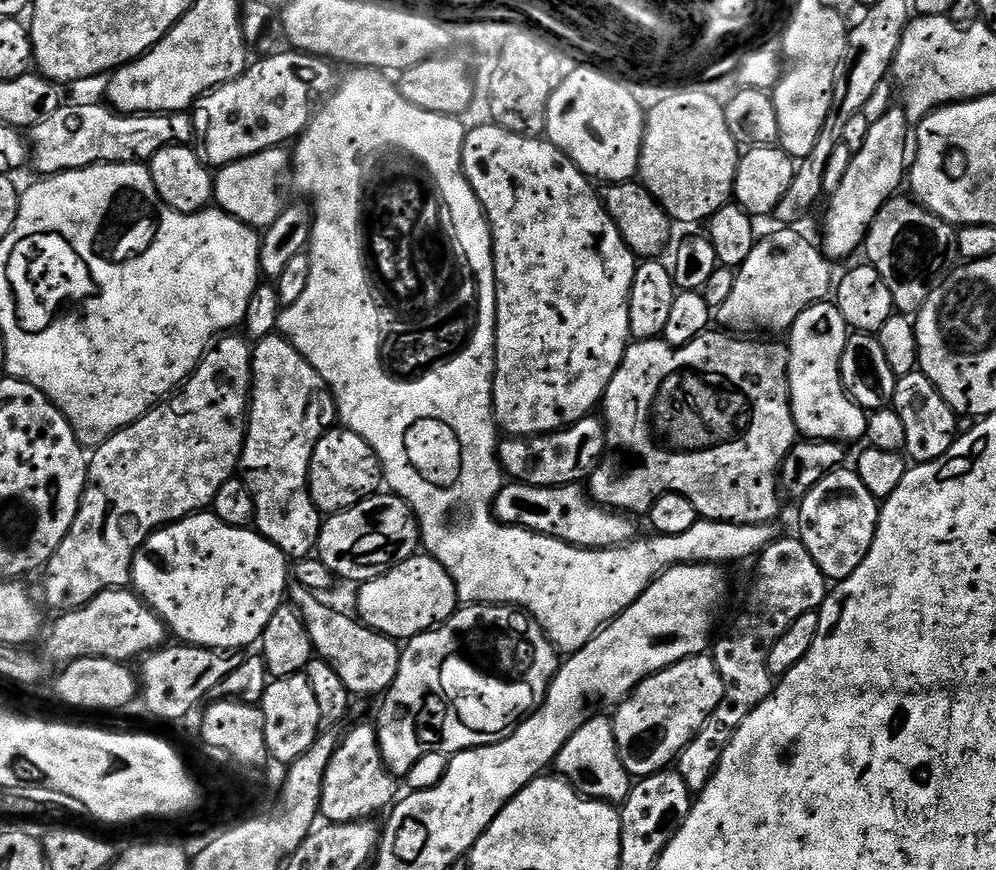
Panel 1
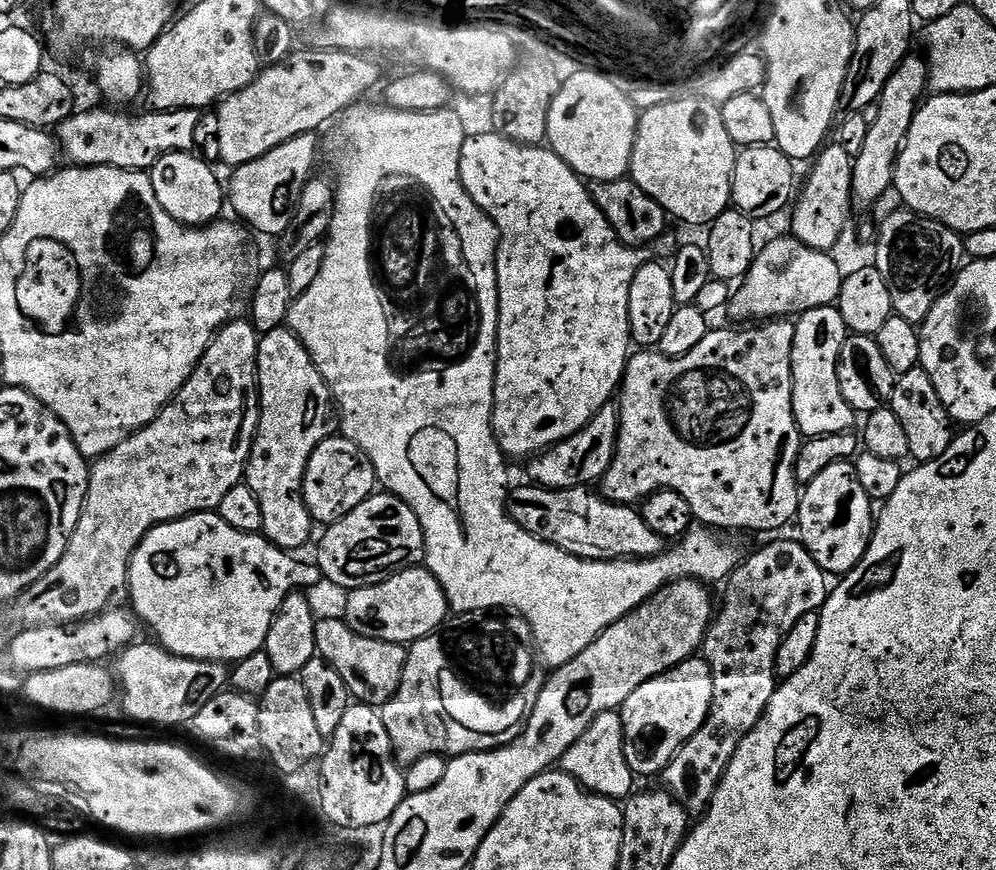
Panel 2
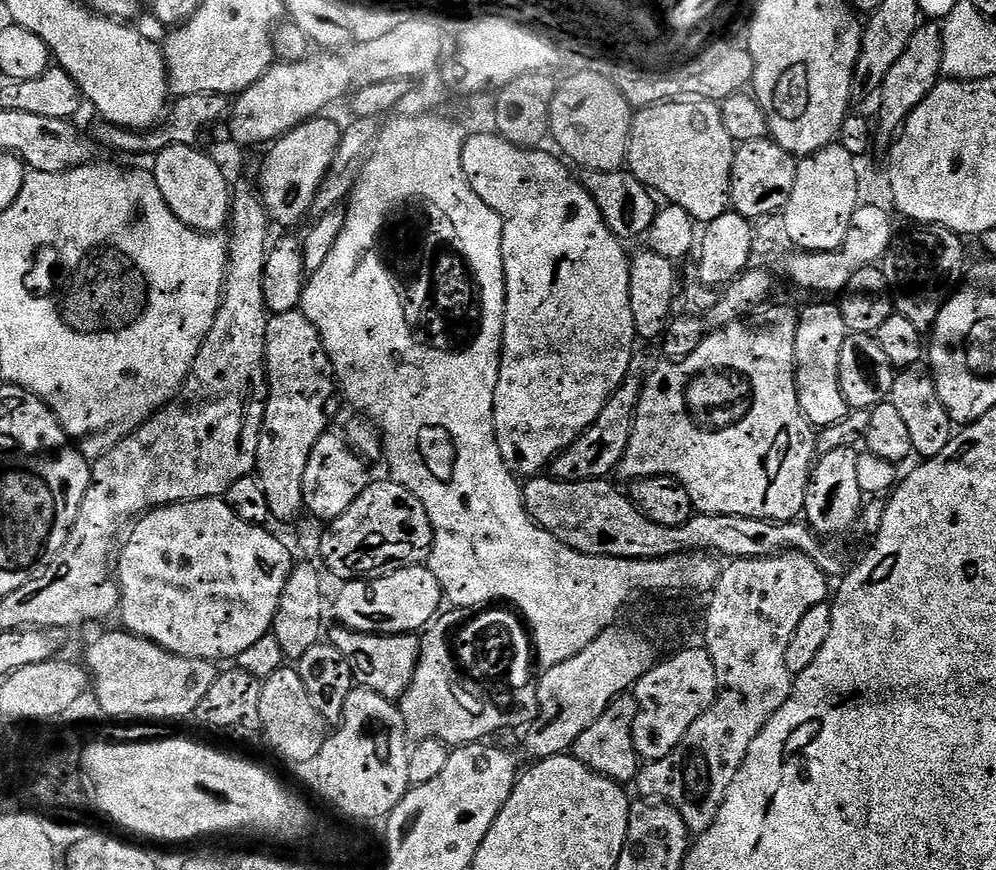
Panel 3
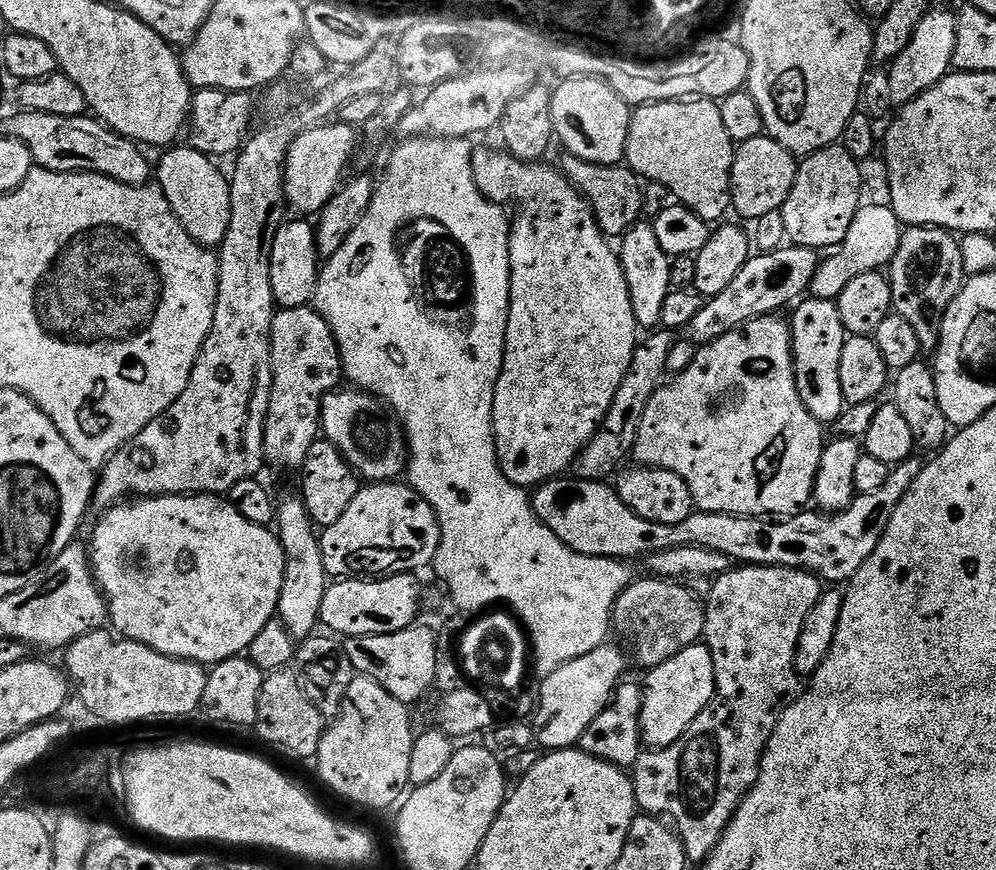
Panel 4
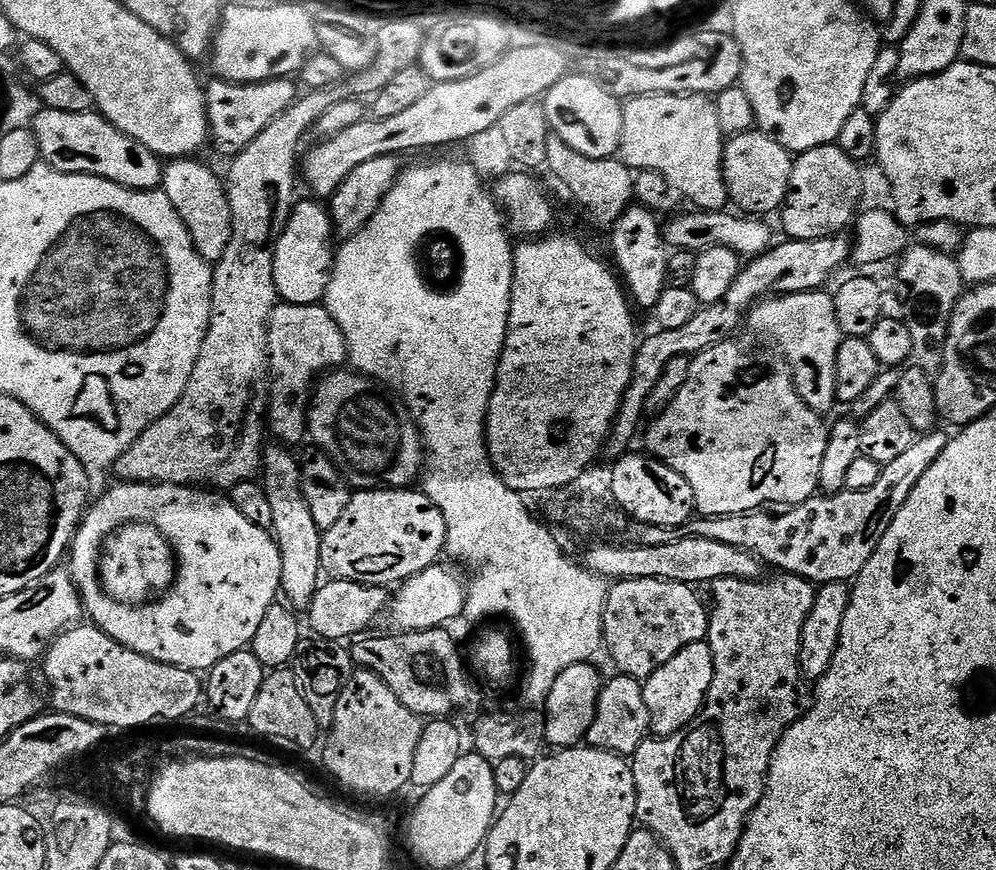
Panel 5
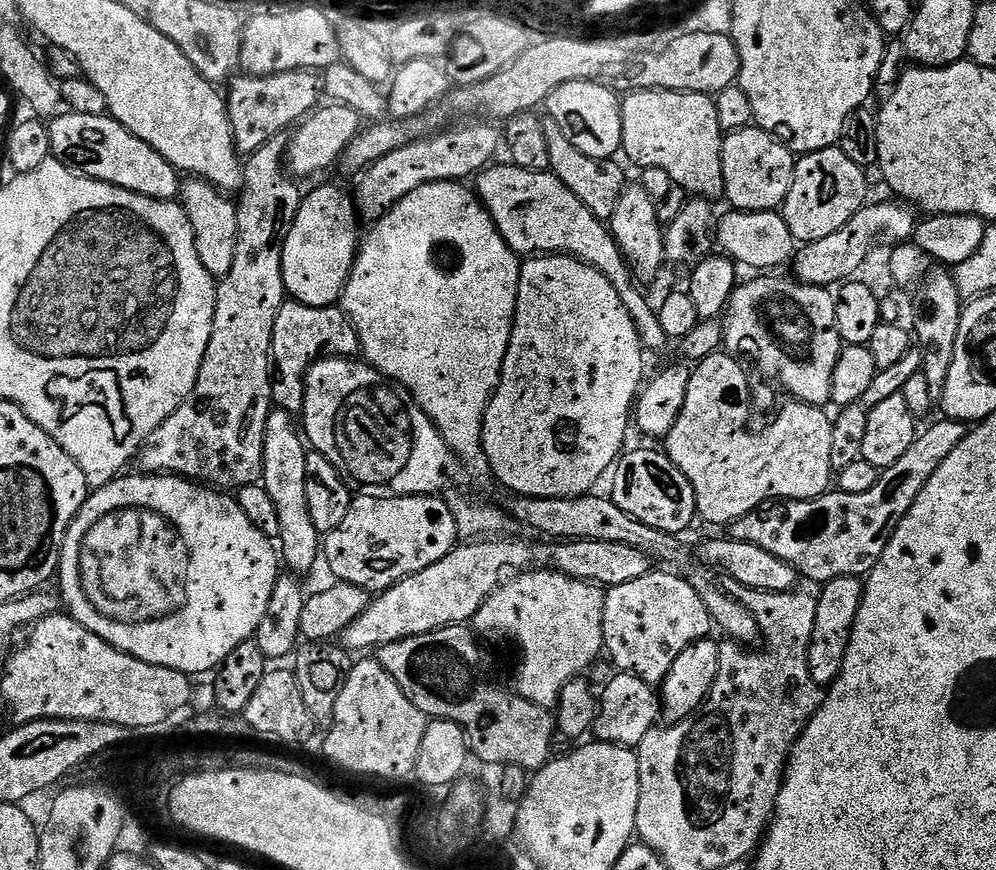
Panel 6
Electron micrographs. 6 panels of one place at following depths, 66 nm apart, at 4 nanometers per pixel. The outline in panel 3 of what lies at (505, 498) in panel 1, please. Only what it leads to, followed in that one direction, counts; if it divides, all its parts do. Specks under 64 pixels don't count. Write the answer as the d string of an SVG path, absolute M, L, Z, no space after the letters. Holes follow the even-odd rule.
M541 474L529 479L522 488L524 508L539 528L544 528L566 546L587 556L626 558L627 560L661 560L681 552L719 554L732 560L777 556L780 552L801 552L816 561L825 572L835 574L840 560L824 549L825 541L807 523L777 522L742 518L726 514L693 514L682 526L658 526L650 522L627 495L622 496L608 480L566 482Z

